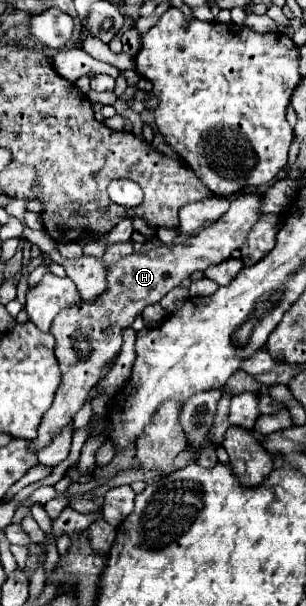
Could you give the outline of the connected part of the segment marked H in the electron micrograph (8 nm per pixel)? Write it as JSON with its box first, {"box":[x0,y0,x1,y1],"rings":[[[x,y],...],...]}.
{"box":[28,194,260,452],"rings":[[[260,194],[236,196],[230,200],[230,210],[224,216],[220,216],[214,224],[202,228],[200,232],[192,234],[184,242],[172,246],[160,244],[120,258],[106,270],[108,286],[98,298],[90,302],[80,300],[78,304],[62,310],[54,318],[50,334],[56,338],[54,352],[62,370],[62,382],[56,390],[50,410],[42,418],[38,438],[28,442],[34,452],[38,452],[38,448],[44,448],[48,440],[52,440],[54,432],[60,432],[64,424],[72,422],[72,416],[82,408],[86,400],[86,392],[90,392],[90,388],[98,382],[98,372],[102,370],[102,364],[106,364],[110,356],[120,352],[122,330],[130,328],[136,316],[140,316],[146,306],[160,302],[184,278],[190,278],[192,272],[206,270],[208,266],[228,260],[232,252],[246,242],[246,236],[254,222],[260,220],[260,202]]]}

